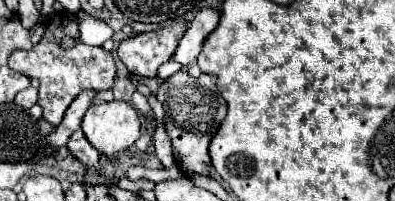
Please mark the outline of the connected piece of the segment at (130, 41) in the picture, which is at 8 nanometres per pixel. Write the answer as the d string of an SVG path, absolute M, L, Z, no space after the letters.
M171 24L153 32L129 36L119 44L117 54L131 74L153 78L157 68L171 60L185 30L187 24Z

